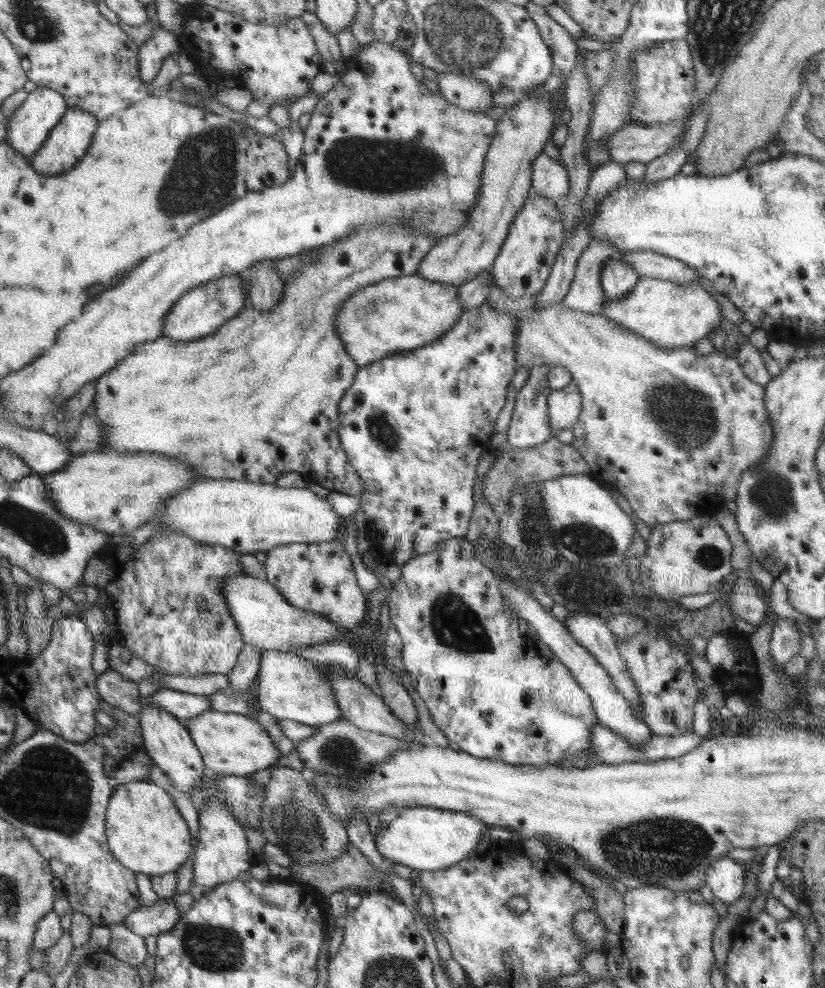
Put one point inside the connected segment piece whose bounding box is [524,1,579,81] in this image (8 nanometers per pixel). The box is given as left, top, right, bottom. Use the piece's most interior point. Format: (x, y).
(564, 54)

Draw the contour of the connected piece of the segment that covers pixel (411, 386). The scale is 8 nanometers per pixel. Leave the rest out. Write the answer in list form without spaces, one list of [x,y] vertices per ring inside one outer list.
[[[486,302],[480,306],[464,311],[456,324],[447,330],[433,343],[419,349],[404,351],[398,355],[384,358],[366,367],[360,367],[356,372],[352,386],[346,390],[339,402],[340,428],[338,435],[342,450],[347,454],[350,466],[356,471],[361,481],[366,485],[360,495],[360,510],[368,520],[369,540],[374,541],[375,556],[379,565],[397,564],[402,566],[420,554],[436,550],[444,541],[451,538],[463,537],[469,529],[469,520],[474,508],[474,484],[476,482],[477,464],[480,457],[488,448],[488,439],[491,438],[494,426],[502,410],[508,386],[513,382],[516,368],[515,342],[517,320],[509,312],[502,312]]]

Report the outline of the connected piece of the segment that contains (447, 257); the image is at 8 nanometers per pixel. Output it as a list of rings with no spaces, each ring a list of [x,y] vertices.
[[[533,86],[520,96],[520,102],[506,109],[497,119],[496,132],[488,148],[481,176],[480,192],[469,212],[465,225],[434,245],[422,259],[417,274],[434,282],[460,286],[489,269],[502,243],[508,236],[510,225],[530,196],[532,161],[544,154],[544,146],[551,136],[554,120],[560,114],[552,99],[536,98],[539,86]]]

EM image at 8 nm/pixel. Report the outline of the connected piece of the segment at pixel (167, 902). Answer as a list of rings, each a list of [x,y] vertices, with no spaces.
[[[177,894],[158,900],[154,906],[141,907],[140,910],[128,914],[123,921],[125,927],[142,937],[168,932],[183,917],[173,901],[175,895]]]

